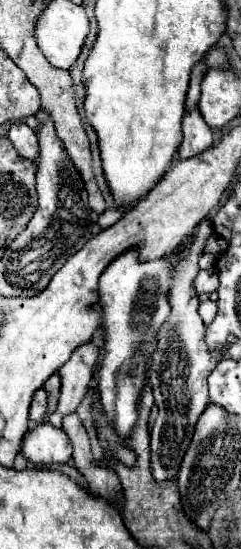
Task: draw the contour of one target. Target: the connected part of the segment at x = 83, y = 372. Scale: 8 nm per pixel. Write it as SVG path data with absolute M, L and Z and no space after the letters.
M88 342L78 346L78 350L74 350L70 360L58 370L62 380L60 402L58 402L58 410L48 416L48 424L60 428L62 418L78 408L84 394L88 392L96 360L98 360L98 348L92 342Z

